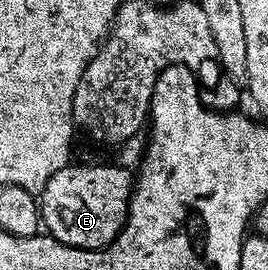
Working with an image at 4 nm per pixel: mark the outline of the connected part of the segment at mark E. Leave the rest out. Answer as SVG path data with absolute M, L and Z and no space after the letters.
M106 161L106 163L84 163L81 167L75 167L75 165L69 165L58 169L58 173L54 173L54 177L50 177L50 181L46 181L46 185L38 193L39 212L42 220L43 230L48 230L54 238L60 243L65 243L65 248L75 249L80 253L87 253L90 251L103 251L104 248L109 247L113 241L118 237L118 233L124 228L125 223L128 221L128 202L132 200L132 192L134 190L134 175L131 170L126 168L116 167L112 161Z

